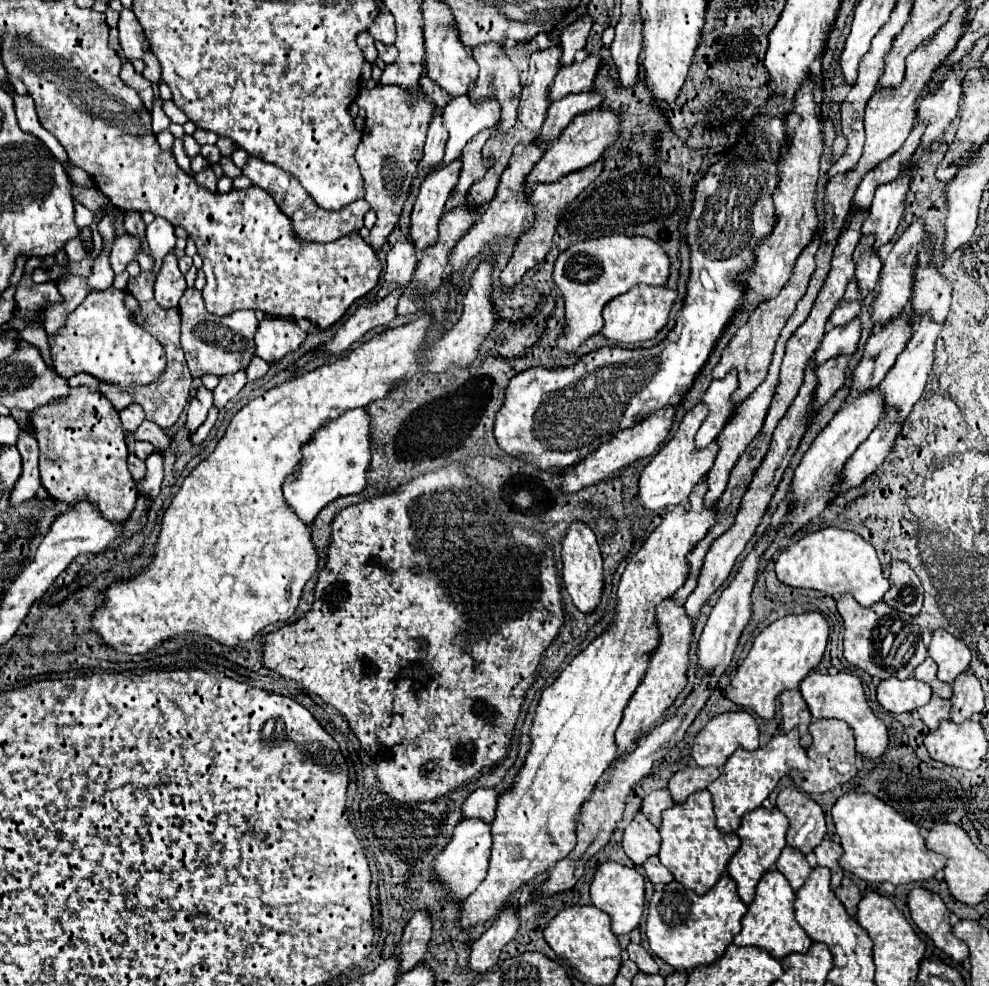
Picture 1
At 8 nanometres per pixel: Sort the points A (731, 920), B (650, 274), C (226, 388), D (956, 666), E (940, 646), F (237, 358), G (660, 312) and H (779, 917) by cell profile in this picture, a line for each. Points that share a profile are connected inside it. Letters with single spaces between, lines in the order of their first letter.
A
B
C
D E
F
G
H

